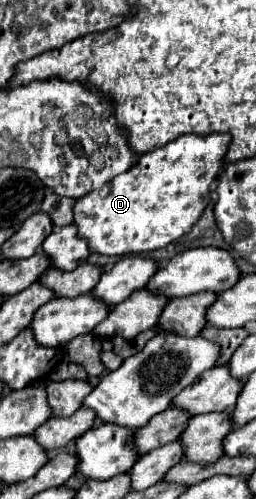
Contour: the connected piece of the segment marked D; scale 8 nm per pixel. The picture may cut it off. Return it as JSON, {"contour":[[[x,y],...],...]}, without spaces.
{"contour":[[[215,133],[215,137],[179,137],[179,141],[171,141],[171,145],[165,145],[163,149],[145,153],[143,157],[139,157],[139,163],[133,169],[121,173],[119,177],[103,185],[103,189],[95,189],[77,199],[73,209],[73,223],[77,225],[79,235],[87,237],[91,251],[103,255],[129,255],[161,249],[181,235],[189,233],[209,203],[211,183],[219,177],[225,165],[223,153],[227,153],[229,143],[231,137],[227,137],[227,133]]]}

